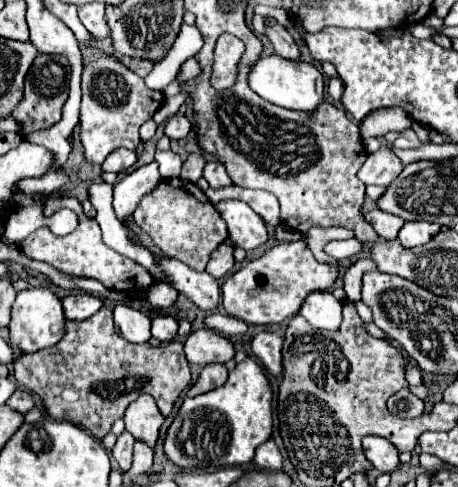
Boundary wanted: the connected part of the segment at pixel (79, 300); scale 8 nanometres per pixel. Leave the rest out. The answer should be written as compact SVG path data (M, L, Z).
M69 294L63 298L63 310L69 320L85 320L95 314L103 302L93 294Z

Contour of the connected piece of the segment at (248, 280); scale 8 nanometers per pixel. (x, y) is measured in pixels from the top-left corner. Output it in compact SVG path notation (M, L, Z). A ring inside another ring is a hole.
M305 240L281 242L227 278L221 288L223 306L227 314L247 324L279 324L285 318L297 314L303 306L303 300L311 292L331 288L335 278L337 268L325 262L317 262Z

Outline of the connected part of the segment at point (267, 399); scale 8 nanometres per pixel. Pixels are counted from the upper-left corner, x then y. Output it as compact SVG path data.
M247 356L229 372L229 380L203 396L185 398L169 426L165 454L179 468L225 468L253 460L259 444L267 442L273 428L273 390L259 362Z

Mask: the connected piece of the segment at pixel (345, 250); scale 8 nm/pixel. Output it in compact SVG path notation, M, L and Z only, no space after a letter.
M355 238L349 240L339 240L339 242L329 242L325 246L325 252L329 256L333 256L335 260L341 260L341 258L349 258L353 254L359 254L363 251L363 245Z

